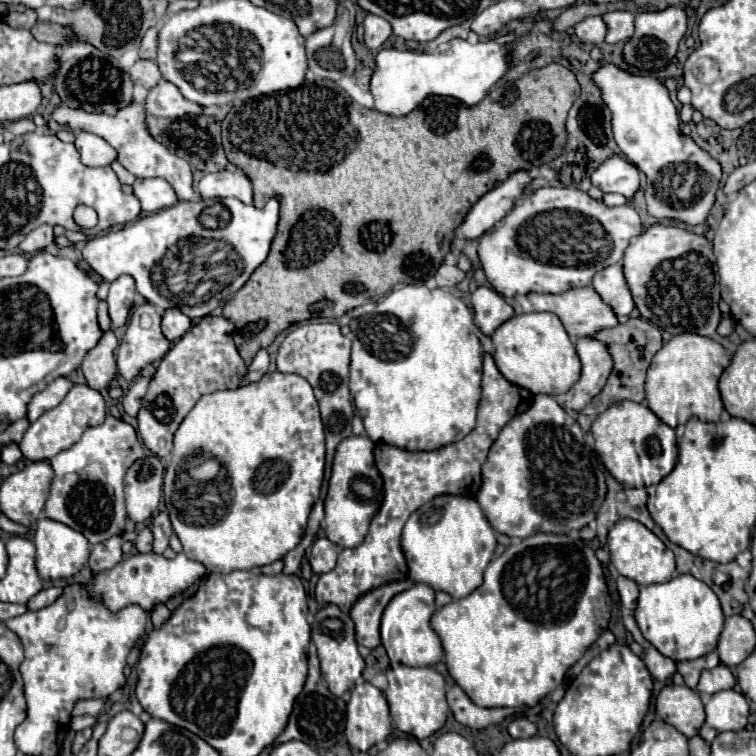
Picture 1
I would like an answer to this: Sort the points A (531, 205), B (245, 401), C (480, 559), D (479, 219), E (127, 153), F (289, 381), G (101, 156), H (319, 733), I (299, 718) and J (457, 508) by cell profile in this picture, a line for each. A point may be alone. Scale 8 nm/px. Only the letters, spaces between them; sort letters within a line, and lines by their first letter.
A
B F
C J
D
E
G
H I

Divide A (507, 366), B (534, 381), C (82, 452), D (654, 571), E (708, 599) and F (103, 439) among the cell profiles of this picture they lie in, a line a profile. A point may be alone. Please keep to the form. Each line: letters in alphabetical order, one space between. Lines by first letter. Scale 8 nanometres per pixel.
A B
C F
D
E

